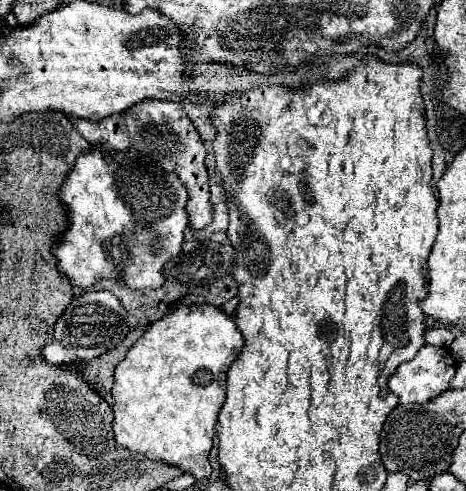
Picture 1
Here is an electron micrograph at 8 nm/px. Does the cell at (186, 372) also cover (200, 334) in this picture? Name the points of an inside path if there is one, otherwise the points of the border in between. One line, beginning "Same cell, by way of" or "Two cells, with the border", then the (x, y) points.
Same cell, by way of (198, 353)

